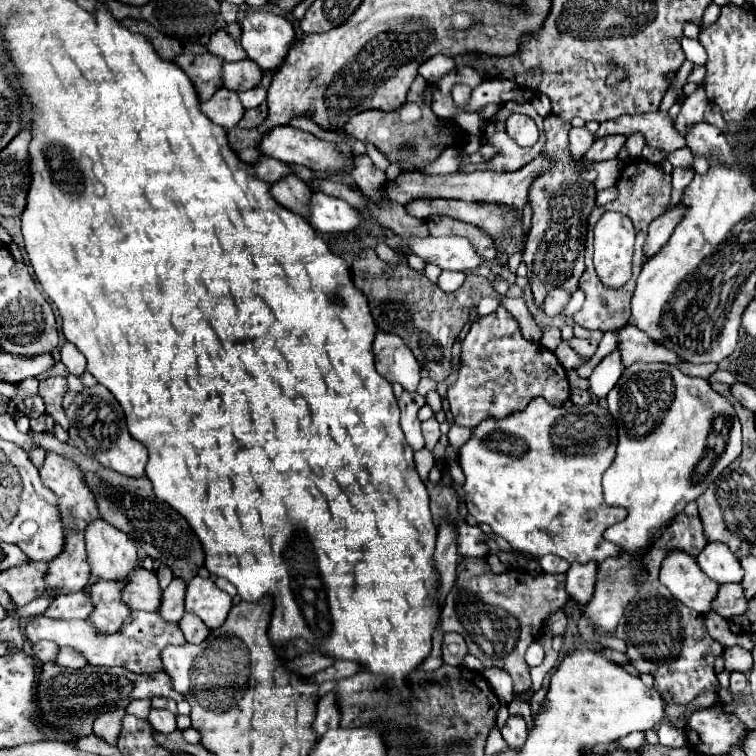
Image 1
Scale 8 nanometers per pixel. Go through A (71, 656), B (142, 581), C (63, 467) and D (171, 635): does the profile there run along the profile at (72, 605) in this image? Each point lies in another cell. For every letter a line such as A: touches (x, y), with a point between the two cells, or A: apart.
A: apart
B: apart
C: touches (67, 593)
D: touches (63, 619)

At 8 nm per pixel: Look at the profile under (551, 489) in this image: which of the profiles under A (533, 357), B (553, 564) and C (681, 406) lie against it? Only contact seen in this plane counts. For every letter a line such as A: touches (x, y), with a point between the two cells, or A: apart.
A: touches (521, 409)
B: touches (556, 555)
C: touches (603, 497)

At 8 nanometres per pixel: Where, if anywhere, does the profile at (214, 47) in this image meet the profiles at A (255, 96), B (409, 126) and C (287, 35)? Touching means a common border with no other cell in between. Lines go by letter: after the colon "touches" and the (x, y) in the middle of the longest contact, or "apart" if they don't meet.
A: apart
B: apart
C: touches (240, 40)

